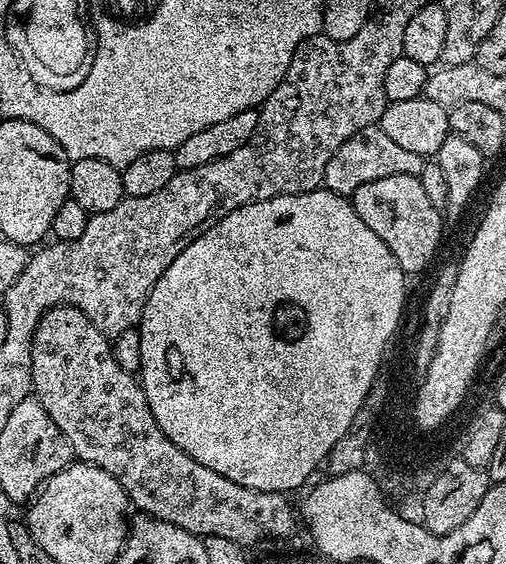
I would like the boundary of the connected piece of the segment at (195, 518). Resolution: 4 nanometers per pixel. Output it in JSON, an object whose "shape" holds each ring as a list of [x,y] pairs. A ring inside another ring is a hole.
{"shape":[[[57,305],[41,316],[31,343],[31,375],[32,396],[43,403],[43,411],[51,415],[55,427],[67,435],[67,443],[71,443],[74,458],[99,467],[114,477],[129,496],[130,506],[134,510],[175,527],[183,527],[183,531],[193,533],[196,537],[231,539],[231,543],[242,547],[257,545],[268,537],[273,541],[289,537],[293,528],[299,525],[294,506],[293,509],[289,506],[290,498],[286,494],[255,491],[251,487],[231,483],[227,475],[219,475],[219,471],[203,467],[203,463],[175,447],[175,443],[163,435],[159,423],[155,423],[155,415],[151,415],[151,407],[140,380],[115,363],[110,338],[101,333],[95,323],[91,323],[82,309],[74,305]]]}

